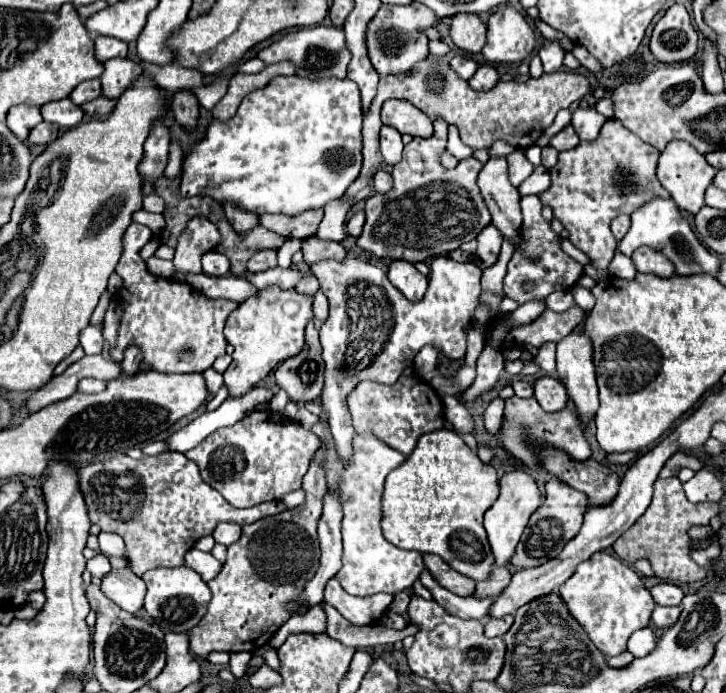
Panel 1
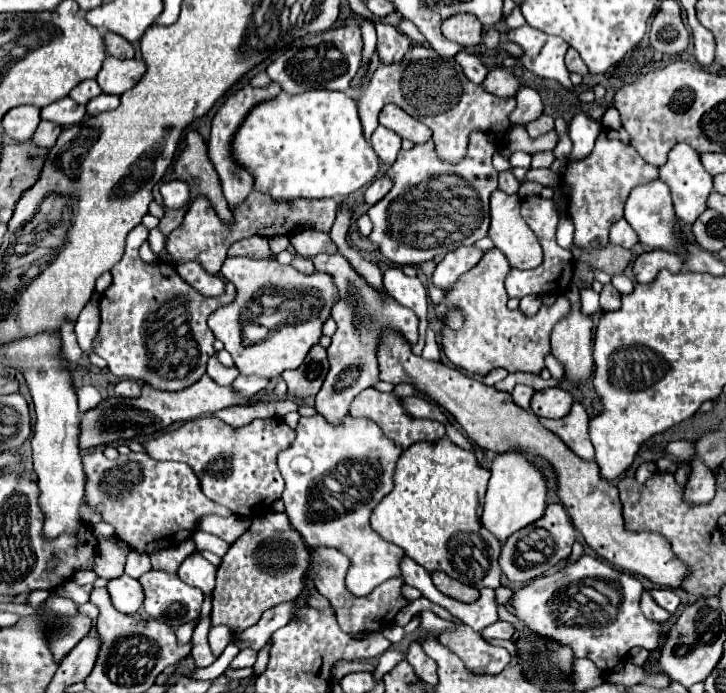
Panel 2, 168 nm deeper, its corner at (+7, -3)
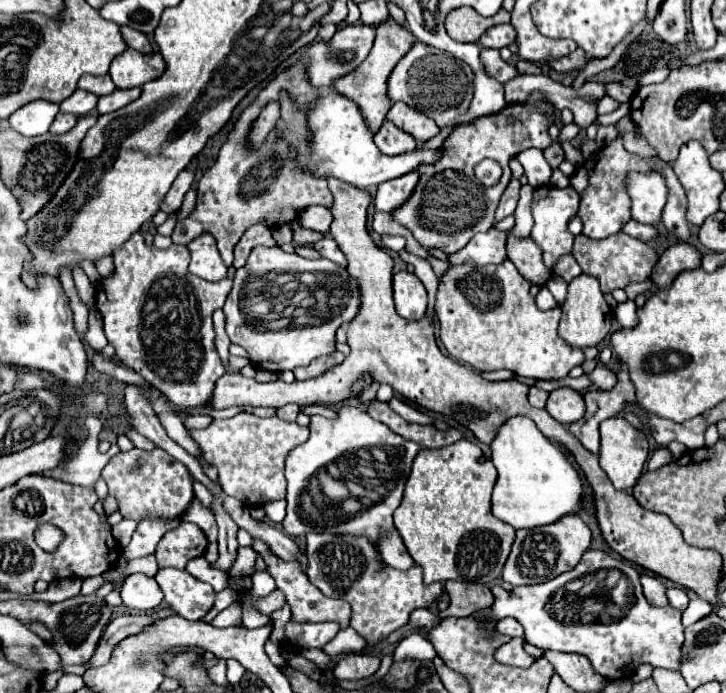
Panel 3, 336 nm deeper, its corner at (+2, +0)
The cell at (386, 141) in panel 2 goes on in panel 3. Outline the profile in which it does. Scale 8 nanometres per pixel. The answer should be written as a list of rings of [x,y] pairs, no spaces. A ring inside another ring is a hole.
[[[390,121],[382,123],[382,127],[374,135],[374,143],[384,155],[402,155],[402,153],[410,153],[416,149],[416,139],[404,133],[402,129],[398,129]]]

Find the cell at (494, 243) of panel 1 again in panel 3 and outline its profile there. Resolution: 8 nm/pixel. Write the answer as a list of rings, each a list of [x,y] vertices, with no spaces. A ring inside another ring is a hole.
[[[504,261],[500,265],[488,267],[468,267],[458,265],[450,267],[450,271],[440,279],[438,295],[436,295],[436,317],[440,321],[440,341],[444,343],[450,357],[460,363],[468,363],[476,371],[498,371],[508,369],[514,375],[534,377],[534,379],[562,379],[576,365],[584,363],[584,353],[570,349],[556,333],[558,321],[562,315],[560,307],[550,311],[540,311],[534,303],[534,297],[528,293],[530,281],[524,279],[512,261]]]

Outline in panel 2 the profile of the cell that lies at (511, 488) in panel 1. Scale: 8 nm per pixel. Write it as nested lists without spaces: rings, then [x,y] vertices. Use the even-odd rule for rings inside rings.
[[[509,450],[497,454],[491,464],[491,480],[485,496],[481,522],[487,530],[491,530],[501,542],[505,542],[513,532],[537,522],[547,508],[547,482],[539,466],[527,460],[523,452]]]

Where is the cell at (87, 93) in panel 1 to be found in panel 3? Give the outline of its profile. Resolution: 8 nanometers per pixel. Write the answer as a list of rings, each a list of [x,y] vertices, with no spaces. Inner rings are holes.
[[[84,75],[84,77],[80,77],[78,87],[88,91],[88,93],[94,93],[94,95],[108,95],[112,89],[116,89],[116,85],[112,83],[110,75],[104,75],[104,77]]]

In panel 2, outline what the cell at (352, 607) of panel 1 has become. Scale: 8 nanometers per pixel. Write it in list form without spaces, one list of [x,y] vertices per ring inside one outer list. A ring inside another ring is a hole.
[[[315,546],[311,548],[311,560],[309,560],[309,572],[315,574],[315,588],[319,594],[323,594],[337,610],[341,630],[347,634],[365,634],[365,632],[379,632],[395,620],[397,612],[409,604],[409,600],[401,594],[401,586],[405,584],[403,578],[393,578],[383,582],[383,586],[377,586],[369,596],[357,598],[353,596],[345,586],[345,576],[349,570],[349,558],[345,554],[339,554],[335,548],[325,548],[325,546]]]

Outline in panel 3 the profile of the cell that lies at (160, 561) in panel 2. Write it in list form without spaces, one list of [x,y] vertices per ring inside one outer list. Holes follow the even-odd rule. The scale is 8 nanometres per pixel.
[[[180,523],[176,529],[168,531],[156,547],[156,561],[160,567],[184,569],[194,557],[204,555],[206,535],[194,523]]]

